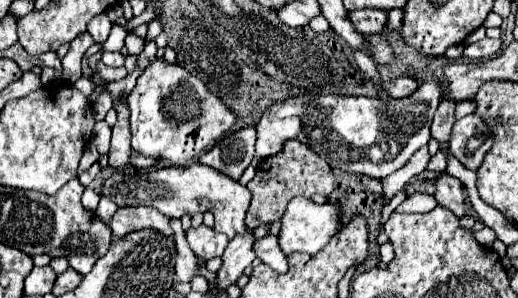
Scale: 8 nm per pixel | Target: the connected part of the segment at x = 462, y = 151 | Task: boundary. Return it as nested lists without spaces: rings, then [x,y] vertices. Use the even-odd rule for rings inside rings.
[[[475,113],[459,119],[451,133],[451,153],[471,171],[481,165],[483,155],[491,149],[493,137],[481,117]]]

